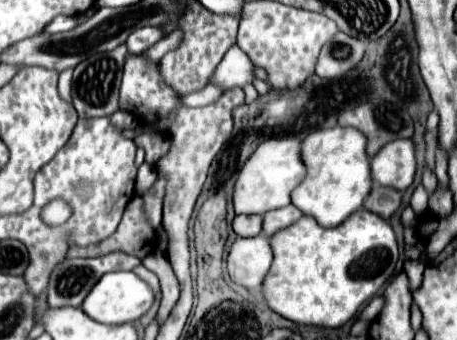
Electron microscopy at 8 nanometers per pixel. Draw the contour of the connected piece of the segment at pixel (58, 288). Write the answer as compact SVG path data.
M109 253L109 255L103 255L103 257L97 257L97 259L65 259L63 263L59 263L53 271L51 271L51 277L49 277L49 307L65 307L65 305L71 305L71 307L81 307L83 299L89 295L89 291L93 289L93 285L107 273L107 271L129 271L133 269L135 265L139 265L141 259L137 257L131 257L127 253Z

